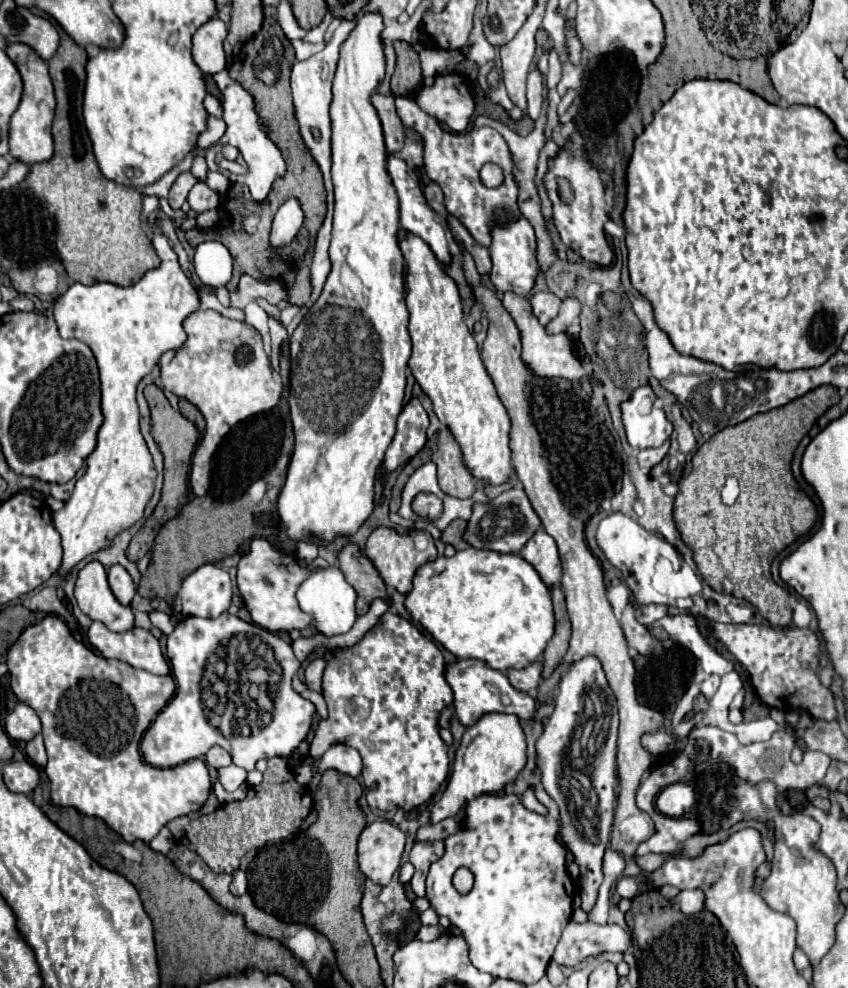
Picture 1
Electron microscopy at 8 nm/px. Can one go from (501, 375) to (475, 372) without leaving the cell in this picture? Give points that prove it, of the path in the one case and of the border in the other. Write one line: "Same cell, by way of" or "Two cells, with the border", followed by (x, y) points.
Two cells, with the border (480, 348), (480, 355), (487, 369), (487, 374), (490, 374), (491, 380), (497, 389), (497, 394), (511, 419), (510, 447), (512, 454)

